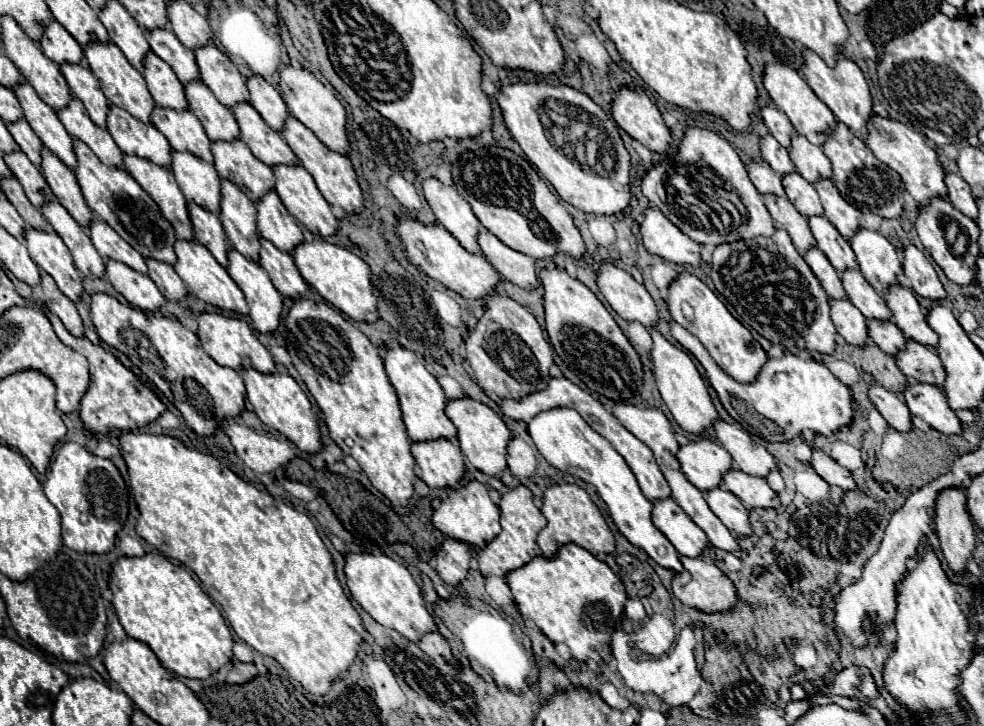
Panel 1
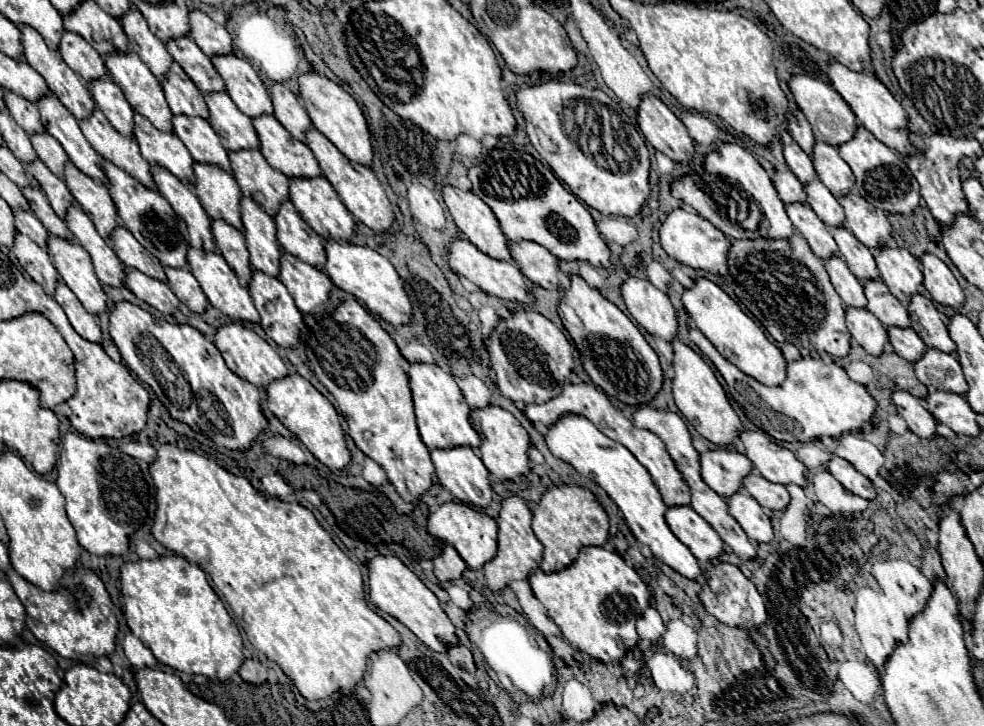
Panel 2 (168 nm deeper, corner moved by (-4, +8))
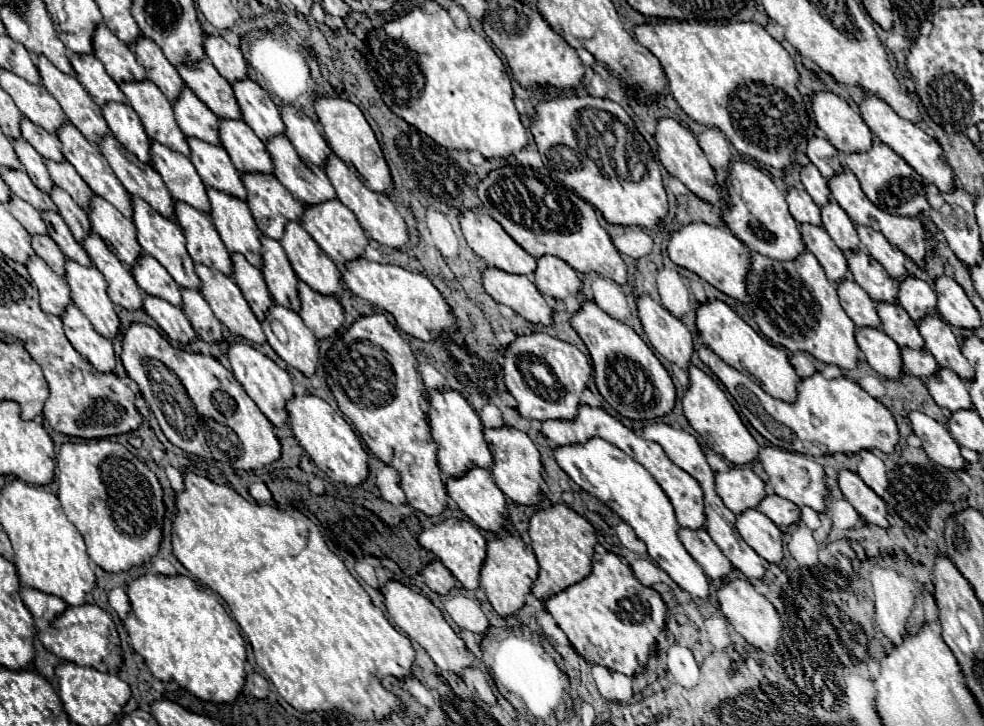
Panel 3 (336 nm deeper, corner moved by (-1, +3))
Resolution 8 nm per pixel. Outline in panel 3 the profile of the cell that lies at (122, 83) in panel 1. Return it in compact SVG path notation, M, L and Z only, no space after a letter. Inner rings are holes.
M149 80L143 82L123 82L121 92L127 96L127 102L133 106L137 116L141 118L145 132L159 144L189 156L189 144L185 140L185 134L175 122L173 108L165 94Z

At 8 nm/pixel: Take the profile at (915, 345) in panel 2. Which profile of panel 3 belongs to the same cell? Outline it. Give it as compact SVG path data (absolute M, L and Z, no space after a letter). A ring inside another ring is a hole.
M901 348L903 356L903 366L909 374L917 378L929 378L939 372L939 364L933 358L931 352L927 350L911 350L911 348Z

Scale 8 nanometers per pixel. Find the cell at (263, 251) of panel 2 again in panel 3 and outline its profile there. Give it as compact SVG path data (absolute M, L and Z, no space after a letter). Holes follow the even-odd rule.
M263 236L263 276L267 282L267 288L273 296L273 300L285 308L291 308L293 312L301 310L299 294L297 294L297 274L281 248L281 244L273 238Z

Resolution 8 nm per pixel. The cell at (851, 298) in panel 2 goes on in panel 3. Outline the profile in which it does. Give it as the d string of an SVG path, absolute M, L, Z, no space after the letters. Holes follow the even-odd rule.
M851 278L843 280L837 286L837 294L841 298L841 306L847 312L847 316L855 322L855 326L863 328L881 328L881 320L875 308L875 302L869 298L869 294Z

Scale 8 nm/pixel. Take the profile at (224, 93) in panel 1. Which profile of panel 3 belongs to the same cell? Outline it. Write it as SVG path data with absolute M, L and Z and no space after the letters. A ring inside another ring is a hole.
M239 80L233 84L235 98L243 112L243 122L263 140L269 142L273 136L285 134L285 124L279 114L279 106L271 96L253 80Z

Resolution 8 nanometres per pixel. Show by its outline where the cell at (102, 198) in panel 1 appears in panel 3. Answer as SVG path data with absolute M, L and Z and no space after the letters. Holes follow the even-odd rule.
M133 196L133 210L135 210L133 222L135 222L135 226L137 226L137 240L139 240L141 248L143 248L143 252L149 254L149 256L153 256L153 258L173 276L173 280L175 280L181 288L199 290L201 280L199 280L199 276L197 276L195 270L193 270L195 262L191 260L191 256L189 256L189 252L187 252L187 248L185 248L185 236L183 236L181 228L177 226L177 222L171 222L171 220L163 218L163 216L161 216L159 212L155 212L145 200L141 200L141 198L137 198L137 196Z

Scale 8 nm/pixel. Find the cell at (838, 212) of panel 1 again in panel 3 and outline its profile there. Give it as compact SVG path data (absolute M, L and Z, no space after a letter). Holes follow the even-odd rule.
M857 226L857 232L863 250L869 256L873 256L893 280L901 282L909 276L905 268L905 254L897 246L893 246L881 232L873 232L871 228L865 226Z

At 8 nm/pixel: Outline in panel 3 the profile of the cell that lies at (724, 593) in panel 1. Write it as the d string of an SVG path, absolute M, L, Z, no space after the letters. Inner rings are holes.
M733 580L729 584L725 584L719 592L717 592L719 604L721 604L721 612L723 616L731 622L731 626L755 648L775 654L783 636L783 624L781 624L781 616L775 610L775 606L761 596L747 580Z

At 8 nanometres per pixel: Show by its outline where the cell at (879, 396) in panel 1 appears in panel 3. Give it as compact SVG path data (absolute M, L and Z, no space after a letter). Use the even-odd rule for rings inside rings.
M911 412L909 418L913 424L915 436L921 438L923 450L927 452L927 456L931 460L935 460L937 464L941 464L949 470L965 470L967 468L967 462L961 456L959 444L951 438L947 426L935 422L933 418L929 418L921 412Z

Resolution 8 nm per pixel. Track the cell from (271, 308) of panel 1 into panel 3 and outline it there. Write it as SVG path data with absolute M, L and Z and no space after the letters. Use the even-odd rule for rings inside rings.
M275 304L271 308L271 318L277 320L285 332L287 332L287 342L281 342L273 328L271 322L265 320L263 322L263 332L267 336L267 342L271 344L271 348L293 368L297 368L299 372L303 372L307 378L315 374L317 370L317 362L319 362L319 346L317 346L317 338L313 336L313 332L305 326L305 322L301 320L299 314L295 314L289 308L283 308L279 304Z

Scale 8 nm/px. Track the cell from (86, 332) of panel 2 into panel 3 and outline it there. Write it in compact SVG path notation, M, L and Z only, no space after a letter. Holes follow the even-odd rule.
M69 304L63 314L65 334L71 342L71 346L101 374L115 372L115 352L113 344L95 332L91 322L83 316L83 312Z

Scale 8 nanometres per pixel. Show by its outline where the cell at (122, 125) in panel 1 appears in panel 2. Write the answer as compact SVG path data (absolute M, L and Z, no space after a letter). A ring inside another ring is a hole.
M134 113L134 141L150 165L162 165L182 181L192 181L192 157L174 135L158 131L146 117Z

